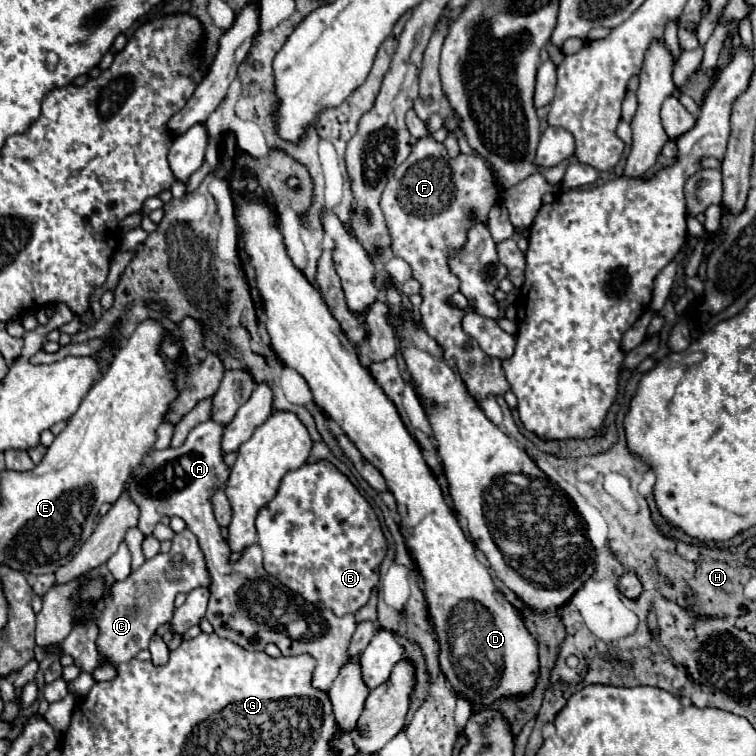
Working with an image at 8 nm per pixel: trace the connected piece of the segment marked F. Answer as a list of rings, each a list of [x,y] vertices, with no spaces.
[[[429,132],[427,136],[419,138],[409,154],[409,158],[397,166],[395,174],[389,178],[383,196],[381,196],[381,210],[385,214],[387,220],[387,228],[393,240],[393,254],[403,258],[411,268],[413,268],[413,278],[421,284],[421,296],[423,296],[423,304],[419,308],[421,320],[419,326],[443,348],[443,356],[445,358],[453,358],[455,366],[465,382],[467,392],[477,400],[483,402],[489,396],[497,396],[497,394],[505,394],[509,390],[509,384],[503,376],[501,370],[501,360],[499,358],[491,358],[487,356],[475,338],[471,338],[461,322],[465,316],[465,310],[451,306],[447,300],[451,294],[455,294],[459,290],[459,278],[451,272],[449,268],[449,258],[455,256],[467,242],[467,228],[471,228],[471,224],[481,222],[487,224],[487,216],[489,210],[495,206],[495,202],[499,202],[499,188],[495,186],[493,174],[487,168],[487,164],[479,158],[479,156],[467,156],[467,154],[459,154],[459,156],[449,156],[447,148],[437,142],[433,138],[433,134]]]

